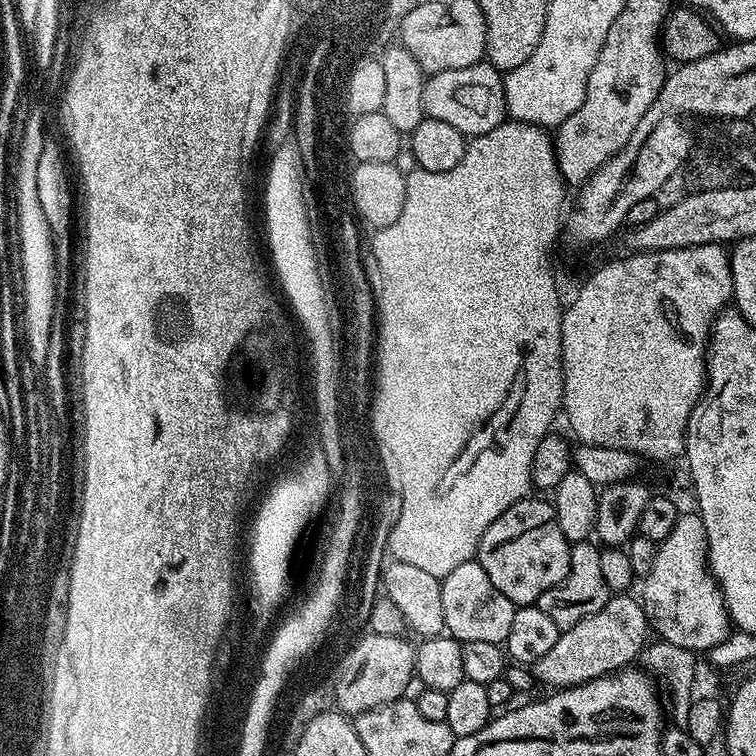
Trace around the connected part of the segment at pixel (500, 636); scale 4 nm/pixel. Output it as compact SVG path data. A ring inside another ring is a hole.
M476 559L462 562L462 566L450 570L450 574L443 576L440 585L442 586L442 614L447 635L459 640L463 645L470 642L494 642L503 645L507 641L510 626L514 623L517 605L512 604L510 598L506 598L506 594L502 594L502 590L498 590L498 586L494 586L494 582L490 582L486 570L482 570L482 566Z

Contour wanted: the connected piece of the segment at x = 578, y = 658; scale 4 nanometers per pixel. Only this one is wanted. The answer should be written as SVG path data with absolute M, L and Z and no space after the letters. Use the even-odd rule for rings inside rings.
M612 594L609 595L606 606L602 610L598 610L598 614L590 614L586 618L582 618L582 622L578 622L574 627L563 629L558 642L554 642L553 648L530 666L530 671L539 683L541 680L542 683L549 684L549 689L573 688L635 665L641 659L641 653L649 640L650 629L643 603L637 597L635 600L632 594Z

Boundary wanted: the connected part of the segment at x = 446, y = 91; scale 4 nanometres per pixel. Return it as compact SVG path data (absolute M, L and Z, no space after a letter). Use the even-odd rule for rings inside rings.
M481 62L462 70L433 72L424 82L424 115L454 126L465 138L481 136L505 123L504 77L493 64Z

